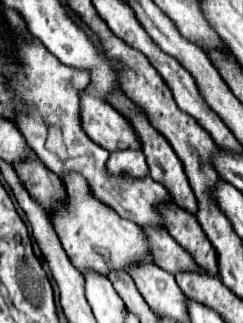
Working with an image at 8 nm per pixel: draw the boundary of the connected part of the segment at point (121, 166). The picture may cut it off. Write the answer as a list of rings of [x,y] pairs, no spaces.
[[[119,149],[113,151],[107,161],[109,173],[113,175],[129,175],[129,177],[145,177],[149,175],[149,167],[145,163],[145,153],[141,149]]]

